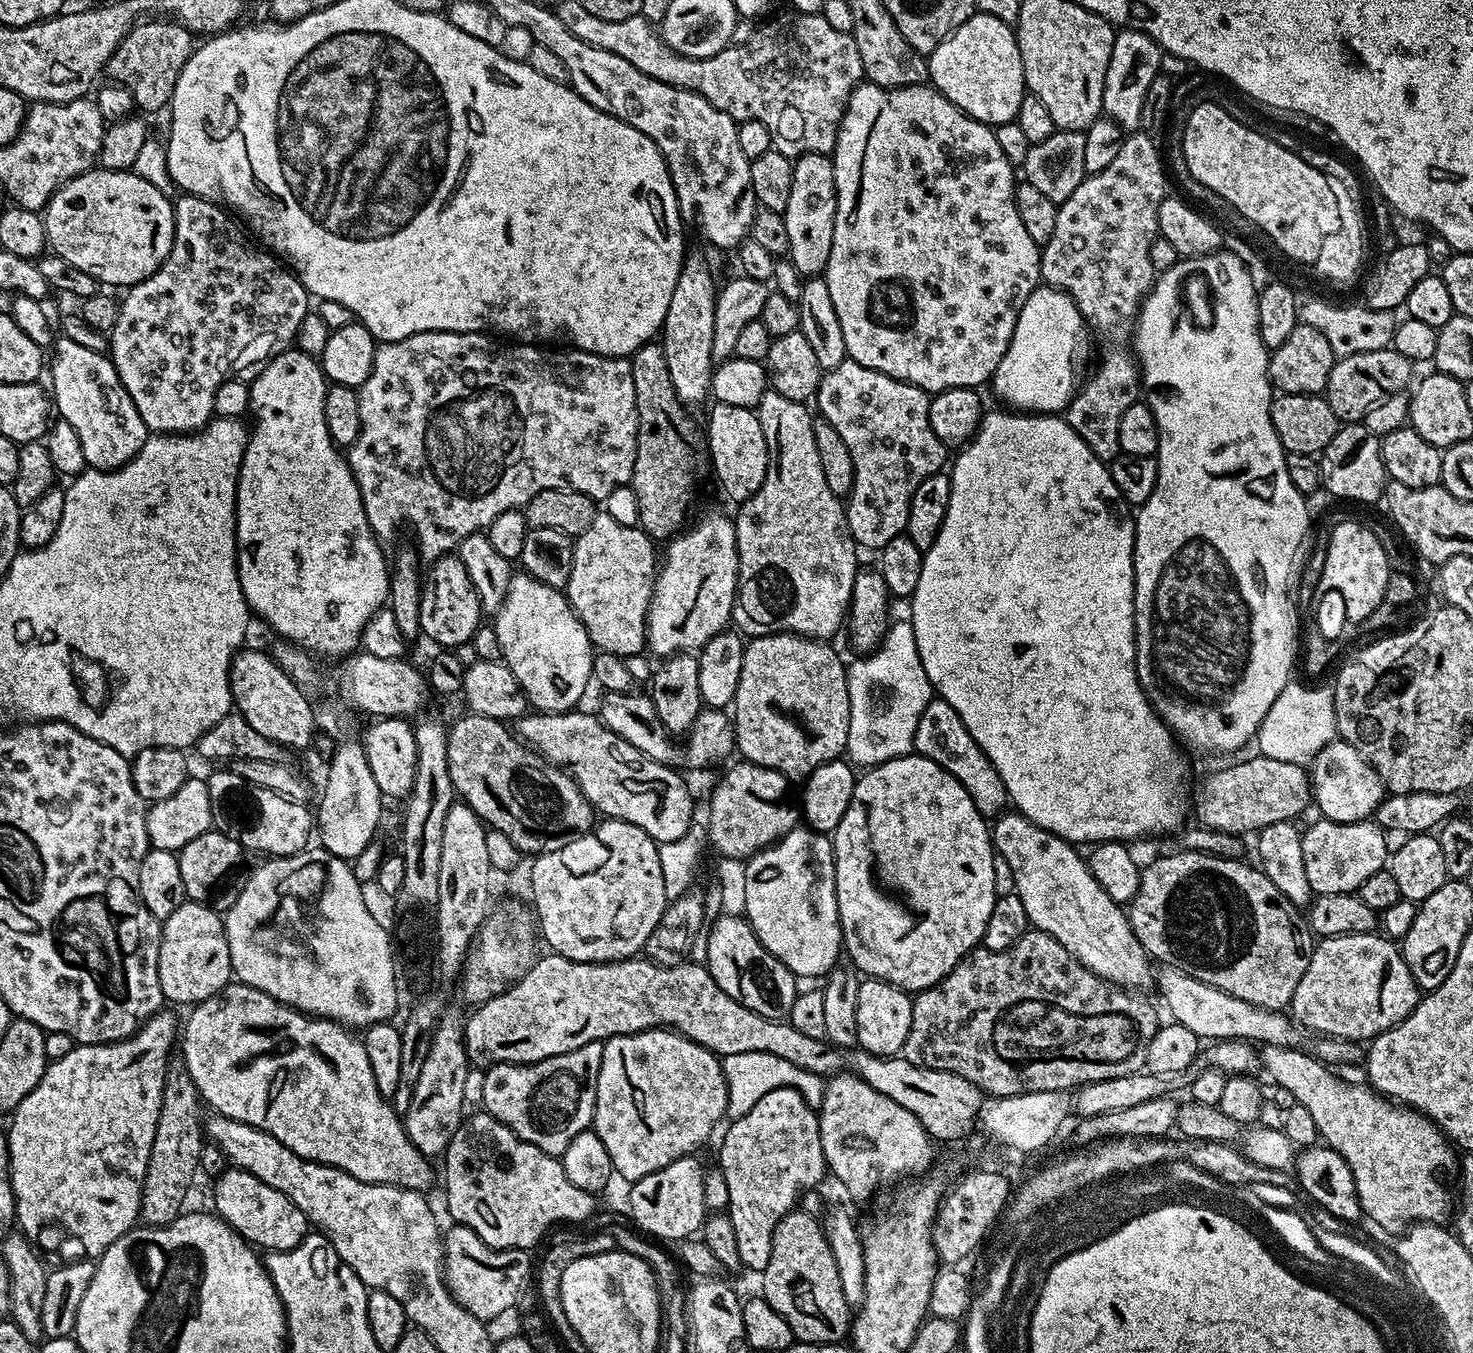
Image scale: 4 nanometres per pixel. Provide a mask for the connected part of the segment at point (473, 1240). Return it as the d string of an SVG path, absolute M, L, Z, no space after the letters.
M453 1223L452 1229L443 1233L444 1280L452 1297L474 1318L492 1322L495 1316L517 1307L517 1300L524 1284L529 1283L534 1272L534 1260L522 1248L491 1248L474 1230L464 1224Z

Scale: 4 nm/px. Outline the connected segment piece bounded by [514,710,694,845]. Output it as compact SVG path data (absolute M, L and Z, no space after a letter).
M535 710L529 711L527 714L520 716L514 722L514 732L519 739L523 740L529 748L536 749L544 759L550 761L550 763L557 765L564 769L577 786L582 790L582 794L586 799L592 803L593 809L601 817L610 820L621 820L622 822L630 822L634 826L638 826L647 834L652 840L656 841L657 845L664 843L670 843L674 839L682 838L687 833L689 827L694 824L694 818L692 818L692 792L688 789L688 784L675 772L674 769L668 768L669 766L663 760L655 760L650 758L646 754L642 754L642 750L638 750L638 746L630 746L630 742L626 742L626 738L618 738L618 734L614 734L614 730L610 730L602 721L600 721L599 715L593 714L592 716L588 712L580 712L581 710L573 710L570 712L538 712Z

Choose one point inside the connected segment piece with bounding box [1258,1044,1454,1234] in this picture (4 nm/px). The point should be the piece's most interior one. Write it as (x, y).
(1394, 1152)

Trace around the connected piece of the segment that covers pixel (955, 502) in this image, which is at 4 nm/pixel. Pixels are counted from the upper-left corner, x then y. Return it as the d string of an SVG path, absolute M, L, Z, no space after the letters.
M1019 410L1000 411L1004 412L985 411L981 415L976 435L955 453L957 456L956 461L952 464L952 485L948 488L948 509L943 509L940 527L937 528L936 535L932 538L932 545L924 552L922 574L918 578L918 586L914 590L914 594L910 598L910 604L912 604L910 623L914 630L914 642L918 646L918 654L922 658L922 666L926 670L926 678L930 678L933 693L939 699L950 702L950 706L954 706L958 718L962 718L966 730L970 730L974 742L978 742L978 746L986 754L986 758L990 758L994 770L998 770L1008 791L1011 807L1023 814L1030 822L1042 826L1042 830L1062 837L1073 846L1081 846L1080 844L1095 846L1106 840L1133 842L1132 840L1138 839L1139 836L1160 836L1163 832L1172 831L1175 833L1185 827L1184 819L1187 816L1189 819L1190 792L1184 789L1184 760L1180 757L1181 749L1173 737L1172 729L1164 723L1164 720L1148 701L1147 691L1141 686L1136 673L1136 611L1134 610L1136 579L1134 578L1134 558L1132 557L1136 541L1136 522L1133 509L1118 490L1112 477L1111 467L1105 461L1099 460L1094 454L1094 450L1090 450L1090 446L1086 446L1086 442L1082 442L1082 438L1078 438L1078 434L1068 425L1068 421L1064 419L1063 415L1029 414Z

